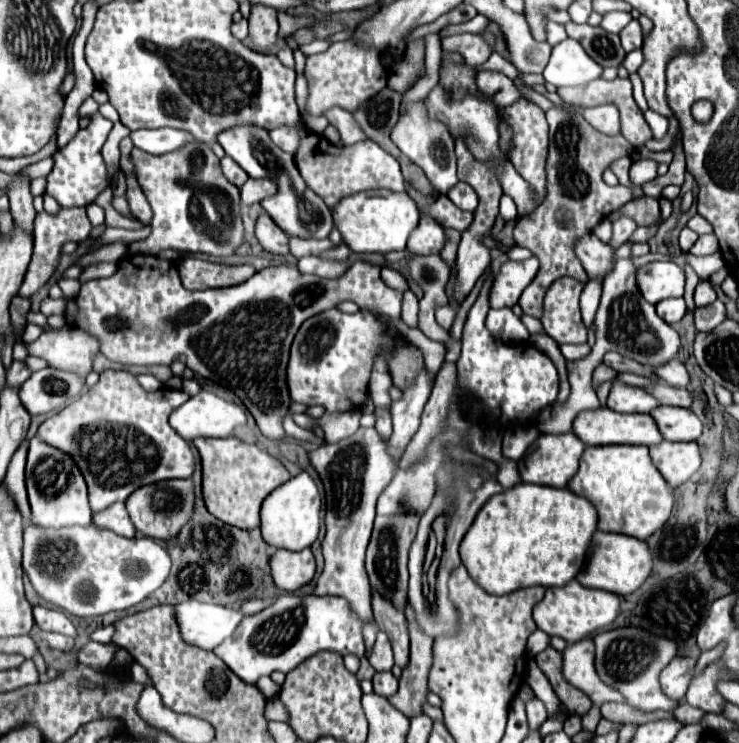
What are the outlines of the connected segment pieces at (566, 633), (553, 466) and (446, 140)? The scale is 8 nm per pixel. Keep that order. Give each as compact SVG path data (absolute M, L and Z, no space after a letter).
M574 579L566 587L546 589L544 599L534 607L532 613L534 613L532 617L538 625L538 629L542 629L548 635L562 637L568 645L572 645L572 643L578 643L586 637L592 637L594 633L610 627L620 613L620 599L614 593L586 589Z
M574 433L540 435L540 439L530 447L530 451L524 455L524 459L518 461L522 481L536 483L536 485L550 485L550 487L568 487L568 481L578 471L584 449L586 449L586 445Z
M414 103L408 107L408 113L402 115L396 123L396 127L392 129L392 141L396 143L396 147L408 157L412 159L426 175L426 179L434 185L434 189L438 189L438 193L448 193L456 183L456 155L454 155L454 139L450 137L448 129L440 123L440 121L432 121L426 117L426 109L424 103Z

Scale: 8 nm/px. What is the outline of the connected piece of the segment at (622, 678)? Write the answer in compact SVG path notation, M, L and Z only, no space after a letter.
M622 627L616 631L604 631L594 637L596 645L596 673L598 677L608 685L620 691L626 699L626 703L638 711L670 711L676 701L666 699L666 695L660 689L658 675L660 671L674 659L676 655L676 643L670 639L654 637L642 629L636 627Z

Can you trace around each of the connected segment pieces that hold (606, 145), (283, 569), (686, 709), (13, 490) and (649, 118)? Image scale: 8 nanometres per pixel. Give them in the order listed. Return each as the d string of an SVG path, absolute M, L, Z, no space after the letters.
M552 107L546 111L546 119L550 125L550 145L546 159L546 175L548 175L548 193L544 203L528 217L516 219L514 227L514 243L530 249L540 259L540 269L530 287L524 289L520 297L520 307L526 315L536 319L542 317L542 299L546 289L560 277L574 277L580 281L588 281L588 275L580 261L574 255L574 243L582 235L590 233L592 227L608 217L614 209L620 209L628 201L634 199L634 191L624 185L610 187L604 183L602 173L608 163L620 159L624 155L624 137L608 137L600 131L594 131L590 123L584 119L582 111L566 111Z
M278 549L270 559L270 569L272 569L274 583L280 589L296 591L298 587L312 581L316 573L316 561L310 549L304 549L300 553Z
M684 699L672 709L672 715L678 719L678 721L682 721L682 723L698 723L700 719L702 719L702 711L698 711L696 707L690 707Z
M24 441L18 451L12 455L12 461L8 465L8 473L4 477L4 489L12 497L14 505L22 513L24 523L32 525L32 515L30 515L30 503L26 497L26 485L24 485L24 465L26 465L26 453L28 453L28 441Z
M650 109L644 113L644 117L646 117L646 123L648 123L650 129L652 129L654 139L656 139L656 141L664 139L666 133L668 133L668 119L662 117L662 115L658 115L658 113L654 113L654 111L650 111Z

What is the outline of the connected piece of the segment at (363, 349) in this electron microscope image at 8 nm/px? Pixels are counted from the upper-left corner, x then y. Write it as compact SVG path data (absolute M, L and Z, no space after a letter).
M328 309L306 319L292 343L288 363L290 397L304 405L324 405L326 411L360 409L366 401L372 361L382 345L386 345L384 329L368 311L348 315Z

